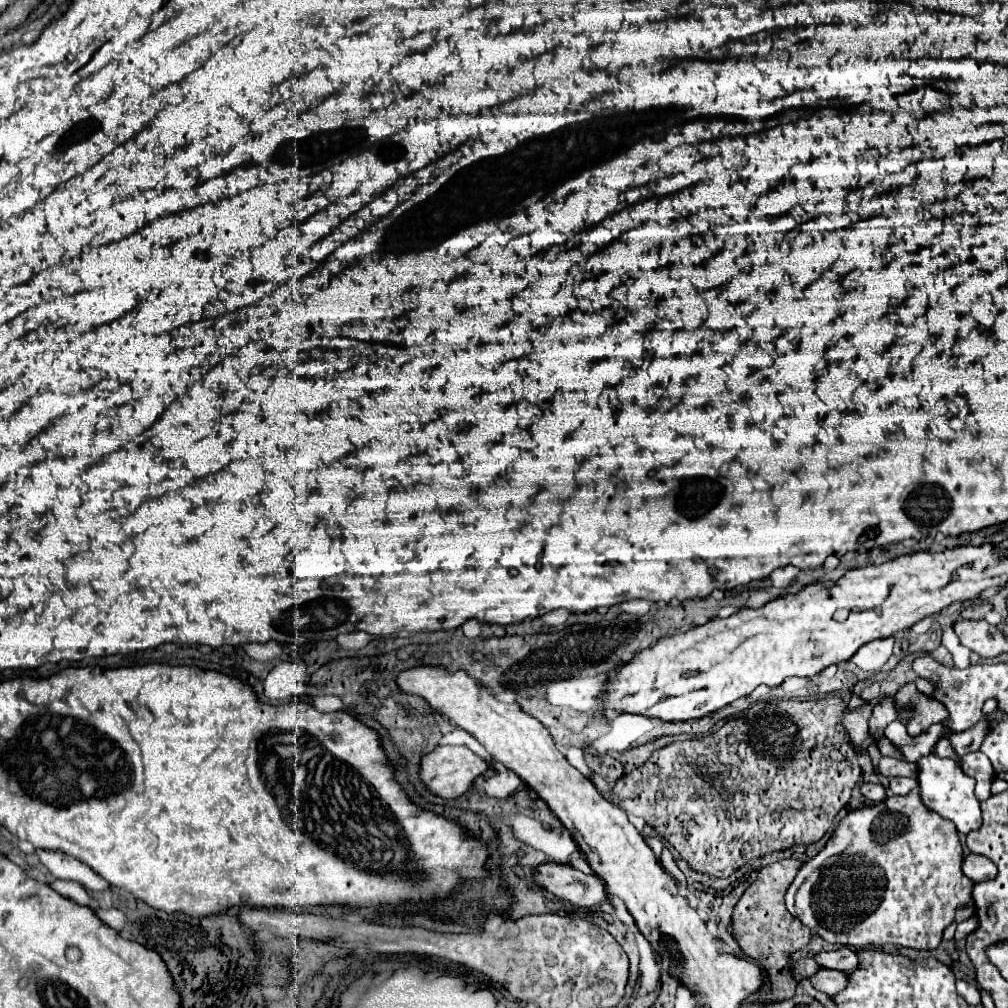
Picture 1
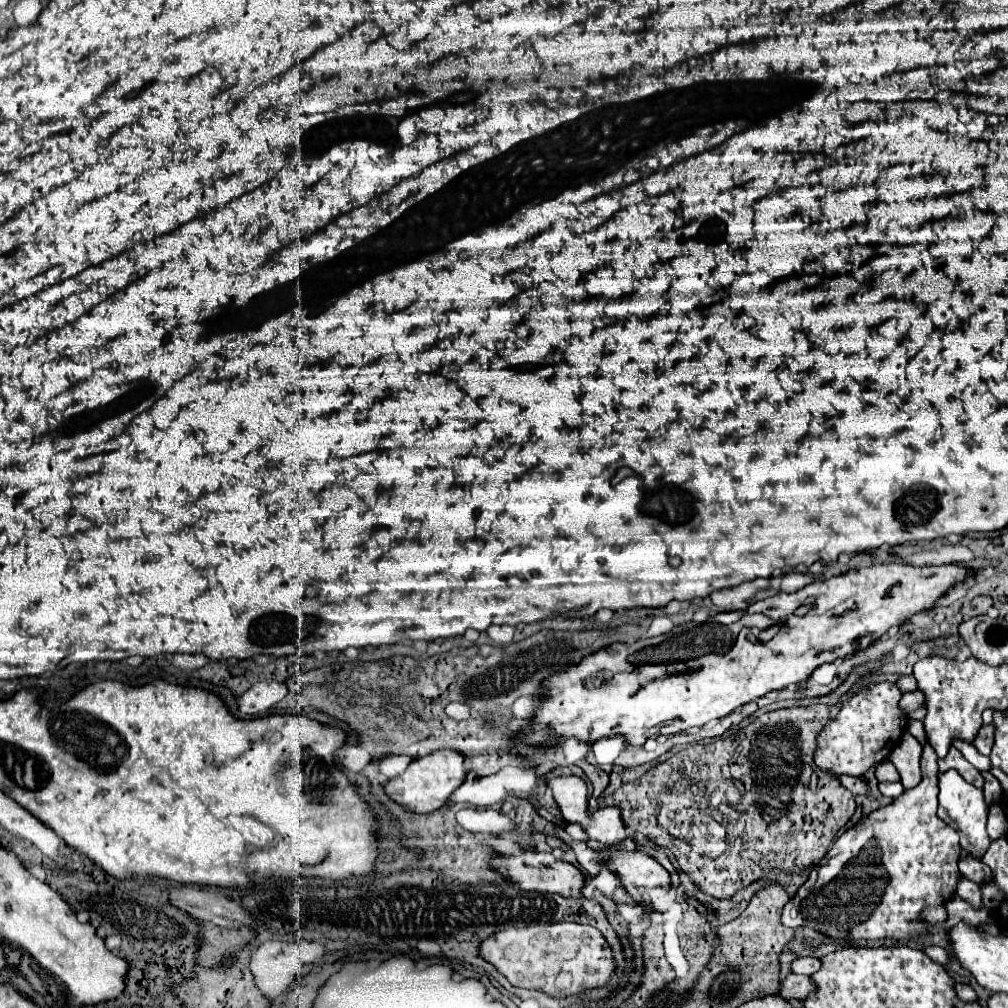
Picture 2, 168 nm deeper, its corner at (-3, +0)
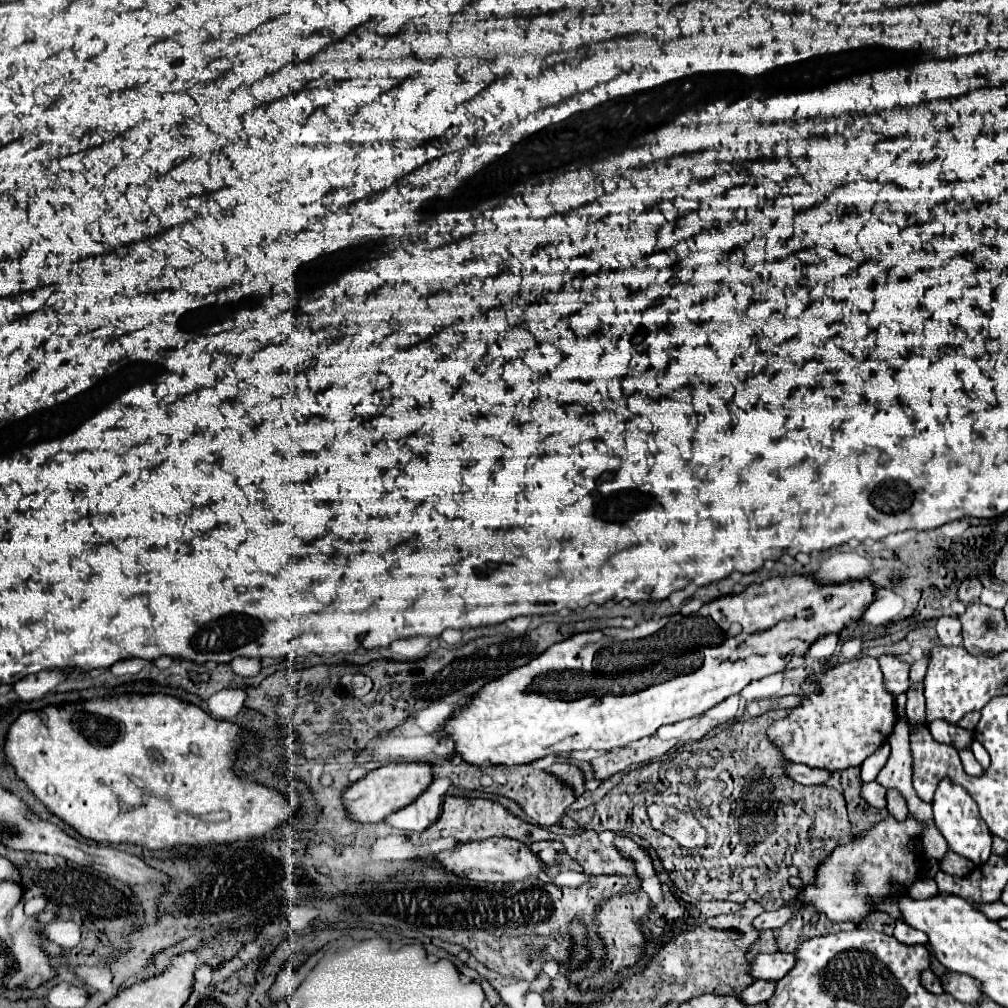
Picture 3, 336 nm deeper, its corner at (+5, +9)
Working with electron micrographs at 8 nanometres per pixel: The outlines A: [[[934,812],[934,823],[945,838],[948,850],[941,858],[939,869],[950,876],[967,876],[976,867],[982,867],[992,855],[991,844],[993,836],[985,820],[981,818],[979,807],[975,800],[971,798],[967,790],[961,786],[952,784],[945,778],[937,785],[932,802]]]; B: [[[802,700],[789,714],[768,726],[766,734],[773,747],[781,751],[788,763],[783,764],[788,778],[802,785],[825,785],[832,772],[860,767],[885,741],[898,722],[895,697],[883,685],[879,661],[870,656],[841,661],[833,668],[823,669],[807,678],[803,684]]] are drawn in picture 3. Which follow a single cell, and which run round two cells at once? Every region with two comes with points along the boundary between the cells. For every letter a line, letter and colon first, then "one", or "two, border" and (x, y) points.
A: two, border (948, 849), (963, 855), (976, 866)
B: two, border (788, 762), (804, 763), (810, 768), (825, 769), (830, 773)

